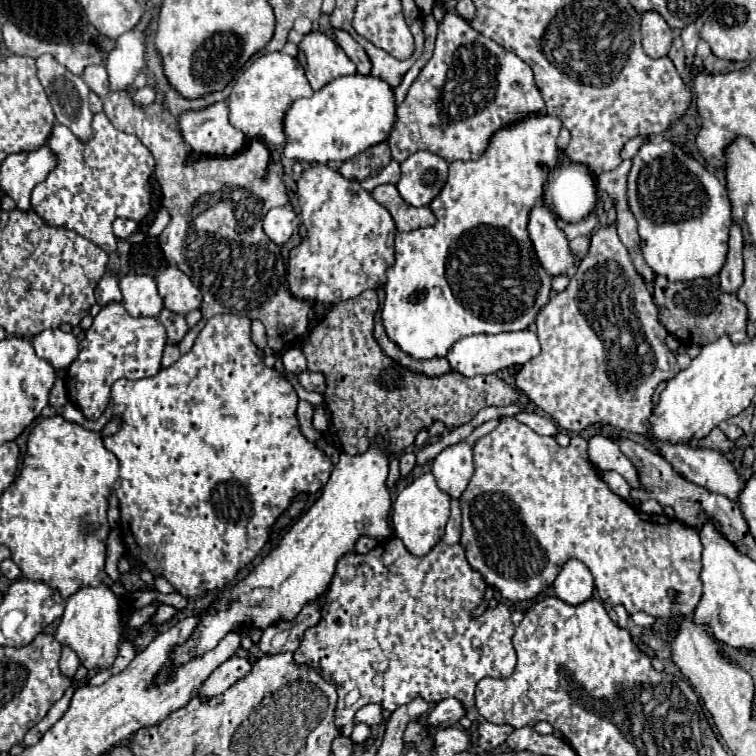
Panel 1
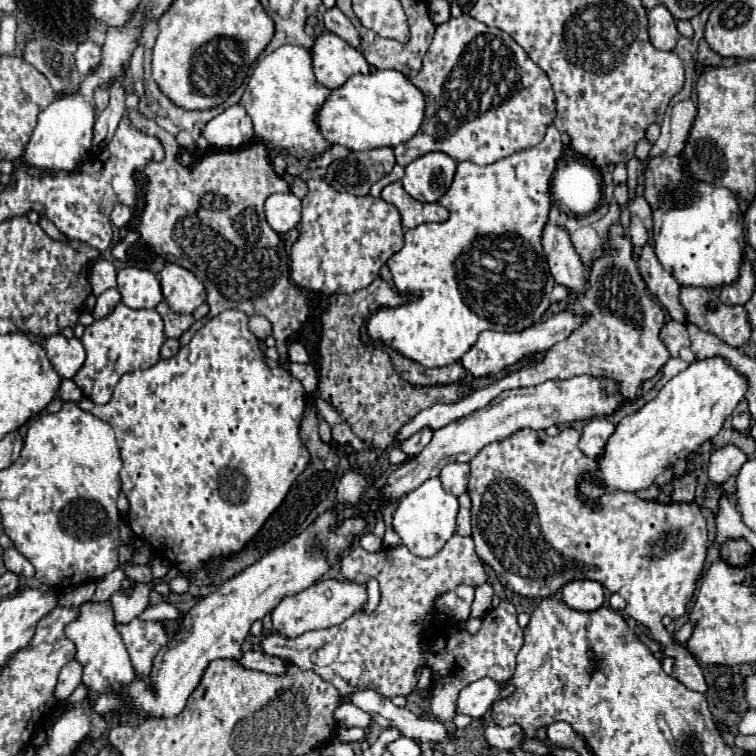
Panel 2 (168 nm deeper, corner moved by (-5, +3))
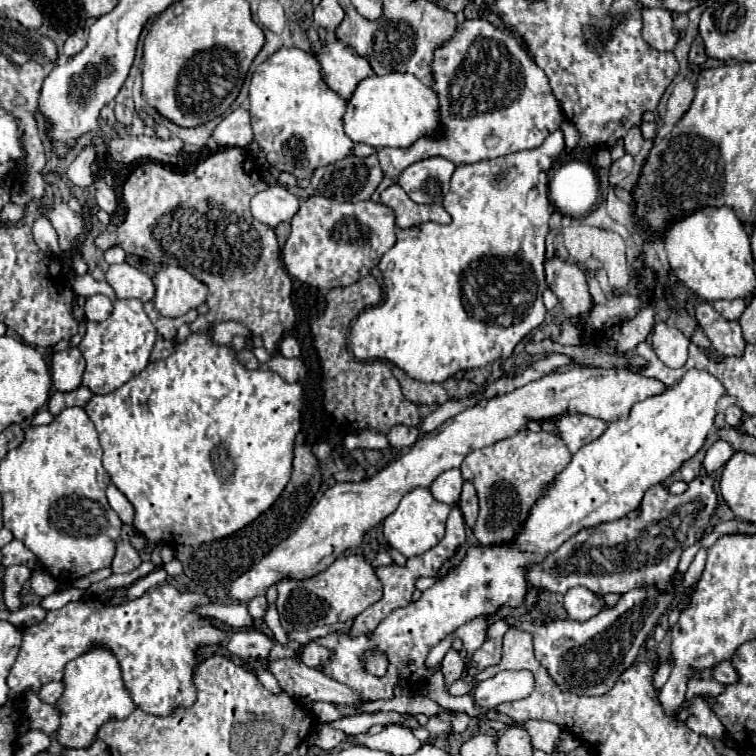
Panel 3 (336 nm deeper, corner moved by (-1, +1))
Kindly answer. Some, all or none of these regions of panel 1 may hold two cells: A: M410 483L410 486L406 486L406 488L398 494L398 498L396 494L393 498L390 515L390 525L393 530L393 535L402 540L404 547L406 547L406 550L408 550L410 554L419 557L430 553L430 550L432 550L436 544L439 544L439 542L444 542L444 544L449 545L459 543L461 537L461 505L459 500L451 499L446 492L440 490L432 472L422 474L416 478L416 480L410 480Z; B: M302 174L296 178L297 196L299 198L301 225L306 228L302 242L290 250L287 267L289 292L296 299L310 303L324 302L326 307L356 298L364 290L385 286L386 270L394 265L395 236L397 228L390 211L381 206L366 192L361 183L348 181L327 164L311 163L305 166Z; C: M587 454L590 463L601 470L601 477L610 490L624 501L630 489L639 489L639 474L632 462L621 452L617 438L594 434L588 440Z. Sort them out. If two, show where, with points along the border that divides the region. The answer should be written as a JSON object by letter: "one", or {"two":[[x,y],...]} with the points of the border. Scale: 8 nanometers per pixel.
{"A":{"two":[[451,499],[448,519],[441,541]]},"B":"one","C":{"two":[[601,471],[614,469],[627,481],[630,488]]}}

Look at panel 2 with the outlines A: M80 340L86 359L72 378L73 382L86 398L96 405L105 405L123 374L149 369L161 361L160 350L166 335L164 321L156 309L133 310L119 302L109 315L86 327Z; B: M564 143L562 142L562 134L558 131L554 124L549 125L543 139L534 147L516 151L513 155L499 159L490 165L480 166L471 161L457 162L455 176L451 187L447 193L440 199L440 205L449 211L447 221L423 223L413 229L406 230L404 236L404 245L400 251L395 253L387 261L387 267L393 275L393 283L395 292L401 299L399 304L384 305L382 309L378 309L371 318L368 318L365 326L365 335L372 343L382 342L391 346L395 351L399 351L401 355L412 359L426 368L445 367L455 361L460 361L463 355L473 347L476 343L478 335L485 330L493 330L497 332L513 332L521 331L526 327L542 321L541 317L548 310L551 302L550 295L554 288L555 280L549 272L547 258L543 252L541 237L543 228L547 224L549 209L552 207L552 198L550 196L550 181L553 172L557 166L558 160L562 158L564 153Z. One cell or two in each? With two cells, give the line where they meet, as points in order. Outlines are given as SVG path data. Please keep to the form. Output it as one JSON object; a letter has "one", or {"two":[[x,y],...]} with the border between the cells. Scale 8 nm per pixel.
{"A":"one","B":"one"}

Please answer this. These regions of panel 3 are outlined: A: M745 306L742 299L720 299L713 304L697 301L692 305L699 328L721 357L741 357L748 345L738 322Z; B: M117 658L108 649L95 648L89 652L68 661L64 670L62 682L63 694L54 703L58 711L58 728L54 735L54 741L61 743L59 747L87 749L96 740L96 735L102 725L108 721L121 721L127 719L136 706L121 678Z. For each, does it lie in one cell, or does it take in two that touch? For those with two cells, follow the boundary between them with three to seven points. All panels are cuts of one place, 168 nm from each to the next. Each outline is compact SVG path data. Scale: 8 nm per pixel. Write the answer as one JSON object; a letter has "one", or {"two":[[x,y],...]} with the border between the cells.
{"A":{"two":[[712,304],[727,320],[737,320]]},"B":"one"}

